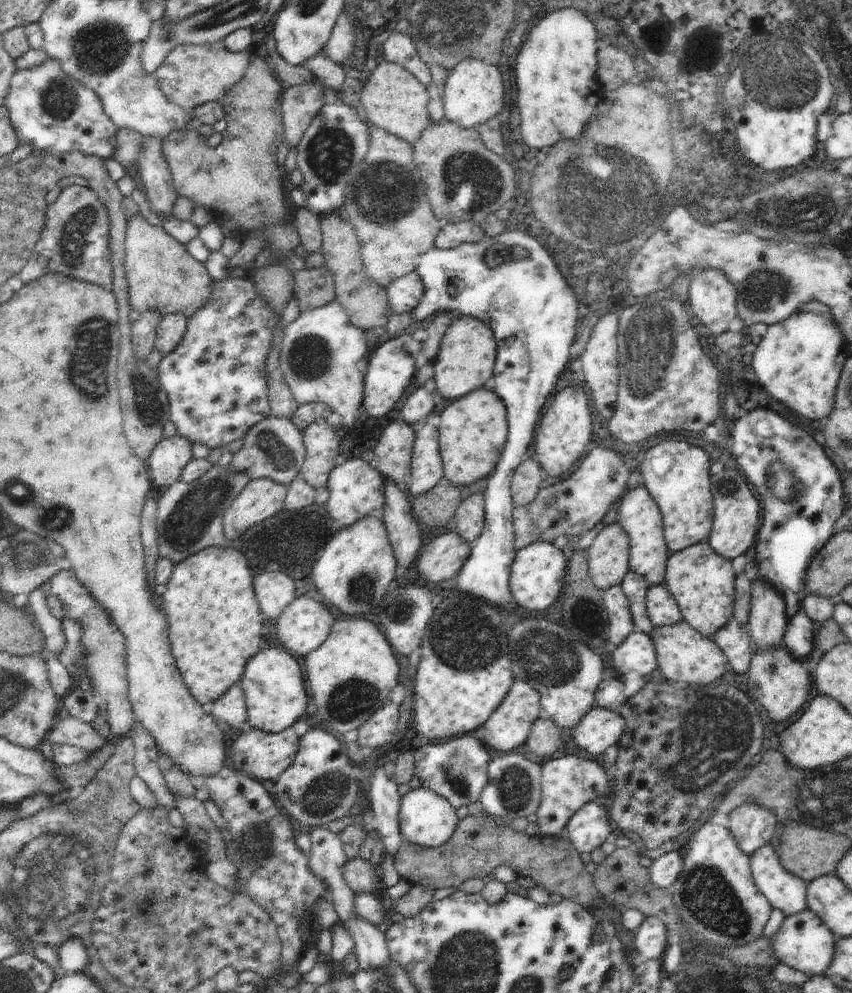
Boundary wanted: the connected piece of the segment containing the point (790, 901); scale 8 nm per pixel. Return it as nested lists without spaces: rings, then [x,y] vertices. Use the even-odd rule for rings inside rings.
[[[771,844],[759,848],[750,857],[750,864],[754,882],[772,908],[782,910],[787,917],[807,907],[807,882],[782,866]]]

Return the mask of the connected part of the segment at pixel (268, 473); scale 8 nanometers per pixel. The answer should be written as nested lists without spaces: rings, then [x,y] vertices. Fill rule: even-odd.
[[[268,414],[263,421],[249,428],[243,439],[244,445],[230,463],[235,471],[245,472],[251,480],[267,477],[283,485],[289,485],[298,476],[305,459],[305,446],[303,433],[291,420]]]

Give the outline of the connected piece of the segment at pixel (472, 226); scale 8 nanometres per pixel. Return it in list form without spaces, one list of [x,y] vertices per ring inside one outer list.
[[[446,222],[435,238],[435,246],[439,249],[453,249],[464,243],[477,243],[484,237],[483,229],[474,222]]]

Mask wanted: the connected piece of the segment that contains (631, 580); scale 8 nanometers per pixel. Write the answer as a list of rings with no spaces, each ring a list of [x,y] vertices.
[[[630,569],[620,585],[630,605],[634,623],[633,632],[646,633],[651,636],[655,626],[650,620],[646,606],[646,595],[651,584],[646,578]]]

